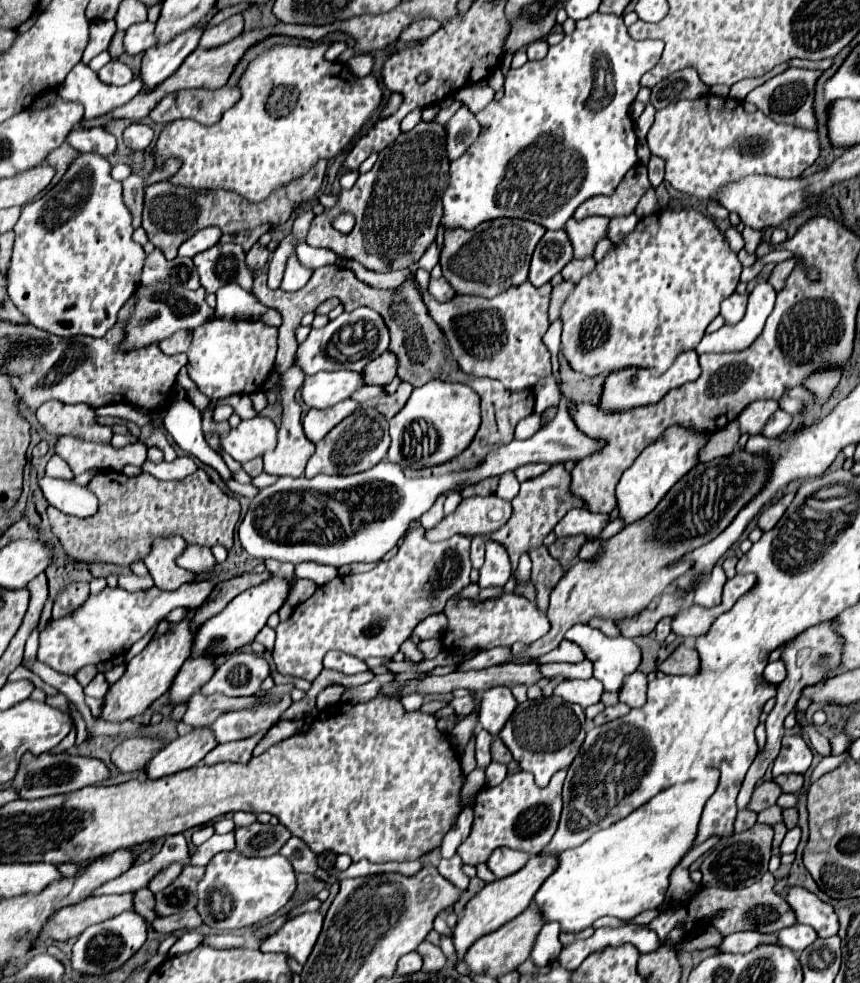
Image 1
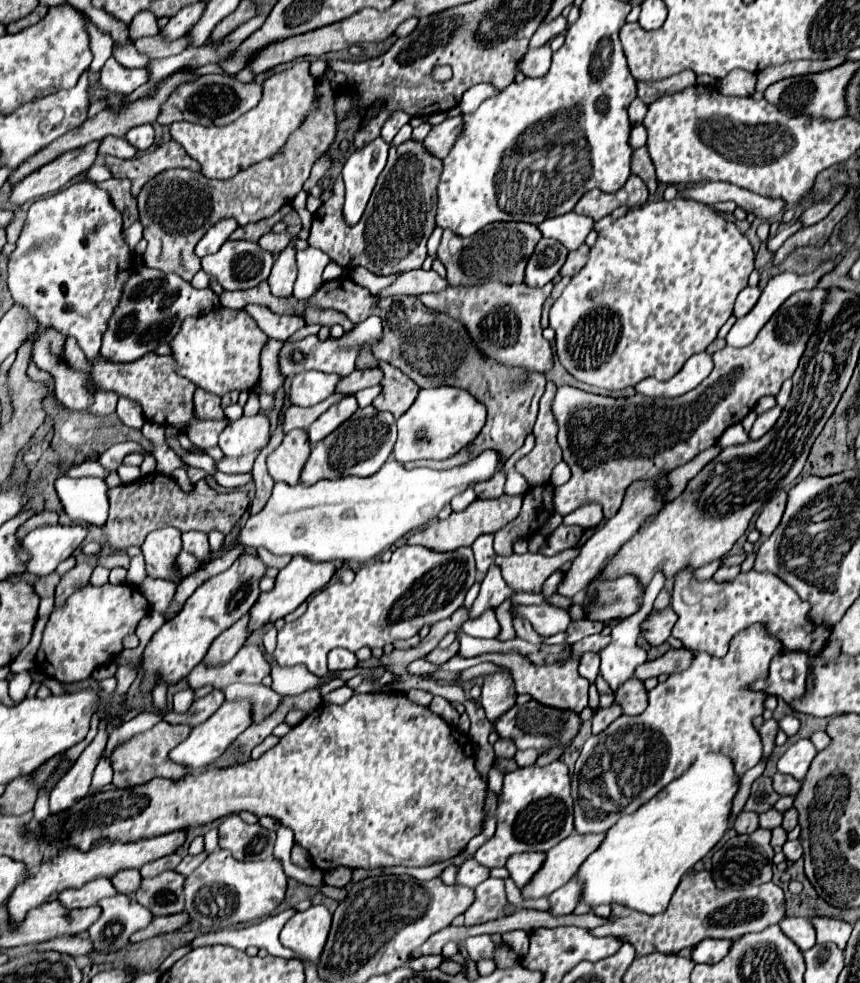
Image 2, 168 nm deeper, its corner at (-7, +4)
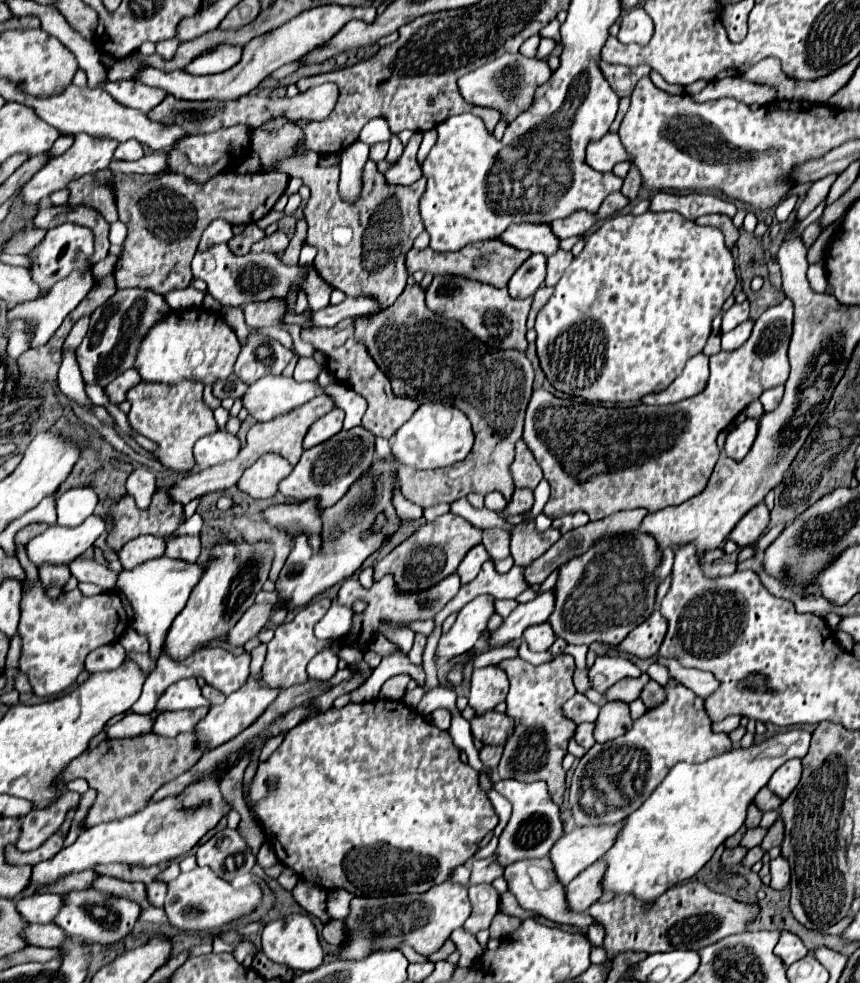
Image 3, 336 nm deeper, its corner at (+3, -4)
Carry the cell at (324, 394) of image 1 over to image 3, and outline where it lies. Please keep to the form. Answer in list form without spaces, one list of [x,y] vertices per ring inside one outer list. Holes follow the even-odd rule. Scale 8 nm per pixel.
[[[263,376],[241,396],[243,408],[257,420],[267,422],[309,402],[317,394],[317,382],[295,382],[287,376]]]

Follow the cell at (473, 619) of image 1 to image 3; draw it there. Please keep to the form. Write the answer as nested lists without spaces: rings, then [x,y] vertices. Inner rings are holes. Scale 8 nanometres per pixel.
[[[543,622],[543,624],[537,624],[537,626],[529,626],[523,632],[523,638],[527,640],[527,644],[533,652],[545,652],[555,642],[555,632],[551,630],[551,626],[547,622]]]

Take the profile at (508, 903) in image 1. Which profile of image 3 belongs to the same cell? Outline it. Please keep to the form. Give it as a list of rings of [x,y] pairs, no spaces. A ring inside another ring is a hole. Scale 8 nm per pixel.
[[[623,822],[579,826],[563,834],[549,852],[557,878],[567,886],[579,872],[597,862],[615,844],[621,828]]]

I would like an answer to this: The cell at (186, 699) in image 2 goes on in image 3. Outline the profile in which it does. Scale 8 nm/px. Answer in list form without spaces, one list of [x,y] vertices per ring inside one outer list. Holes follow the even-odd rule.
[[[185,678],[171,684],[157,700],[157,712],[161,710],[193,710],[207,706],[207,700],[201,696],[201,688],[195,678]]]

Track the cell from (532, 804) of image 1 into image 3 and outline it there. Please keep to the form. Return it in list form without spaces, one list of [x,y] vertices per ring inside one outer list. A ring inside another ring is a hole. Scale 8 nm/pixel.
[[[499,780],[499,782],[495,782],[495,790],[499,794],[503,794],[513,806],[511,820],[499,838],[497,860],[501,860],[503,866],[509,866],[515,860],[547,856],[549,850],[553,848],[553,844],[557,842],[557,838],[563,834],[563,824],[559,818],[559,808],[553,804],[553,800],[549,800],[549,792],[547,792],[545,784],[541,784],[541,782],[525,784],[525,782],[517,782],[517,780]]]

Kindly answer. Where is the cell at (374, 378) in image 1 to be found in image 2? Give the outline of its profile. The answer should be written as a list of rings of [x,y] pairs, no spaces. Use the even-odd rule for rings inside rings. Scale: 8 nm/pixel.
[[[375,364],[373,368],[365,368],[365,370],[355,370],[349,376],[345,376],[337,388],[337,392],[347,392],[347,394],[355,394],[363,388],[369,388],[373,384],[379,384],[383,380],[383,370]]]

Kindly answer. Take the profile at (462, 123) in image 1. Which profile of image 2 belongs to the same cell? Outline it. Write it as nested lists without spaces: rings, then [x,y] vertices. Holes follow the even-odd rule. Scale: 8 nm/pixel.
[[[463,114],[453,116],[453,118],[445,118],[441,124],[431,128],[429,136],[423,142],[425,142],[425,146],[429,148],[431,154],[435,154],[439,158],[445,158],[447,152],[457,142],[461,130],[463,130]]]

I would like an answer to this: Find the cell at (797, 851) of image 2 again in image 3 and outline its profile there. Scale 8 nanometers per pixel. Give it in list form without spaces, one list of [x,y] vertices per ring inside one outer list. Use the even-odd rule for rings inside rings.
[[[785,858],[771,860],[771,888],[785,890],[789,884],[789,864]]]

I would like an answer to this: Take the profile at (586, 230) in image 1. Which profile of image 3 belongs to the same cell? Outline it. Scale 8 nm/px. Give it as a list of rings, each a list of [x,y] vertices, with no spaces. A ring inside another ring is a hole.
[[[519,222],[511,224],[501,236],[497,236],[503,244],[509,244],[517,250],[529,250],[529,252],[541,252],[545,256],[551,256],[559,250],[559,240],[549,232],[547,224],[531,224],[531,222]]]

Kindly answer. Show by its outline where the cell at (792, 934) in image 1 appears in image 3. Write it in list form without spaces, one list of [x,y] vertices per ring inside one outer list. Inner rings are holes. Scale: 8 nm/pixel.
[[[787,930],[781,932],[781,938],[779,938],[779,942],[777,942],[773,952],[781,958],[781,962],[785,966],[791,966],[793,962],[797,962],[803,956],[807,956],[807,948],[803,946],[803,942],[795,934],[791,934]]]

